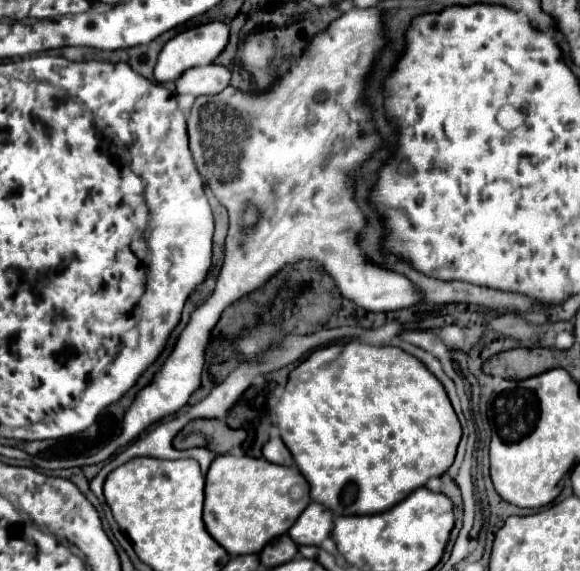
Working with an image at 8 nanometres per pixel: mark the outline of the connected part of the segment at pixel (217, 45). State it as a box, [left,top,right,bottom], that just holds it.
[154,21,230,83]

